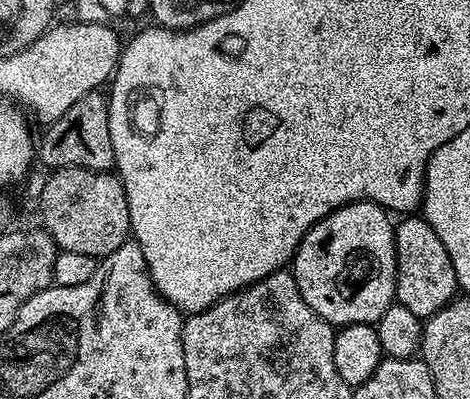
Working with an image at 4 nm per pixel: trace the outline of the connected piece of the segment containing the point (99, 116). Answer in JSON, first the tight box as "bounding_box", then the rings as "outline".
{"bounding_box":[39,91,115,172],"outline":[[[100,91],[87,94],[67,110],[55,123],[44,129],[45,137],[39,140],[39,160],[46,164],[46,169],[86,168],[96,172],[107,172],[114,167],[115,150],[111,146],[111,126],[109,125],[109,101]]]}

